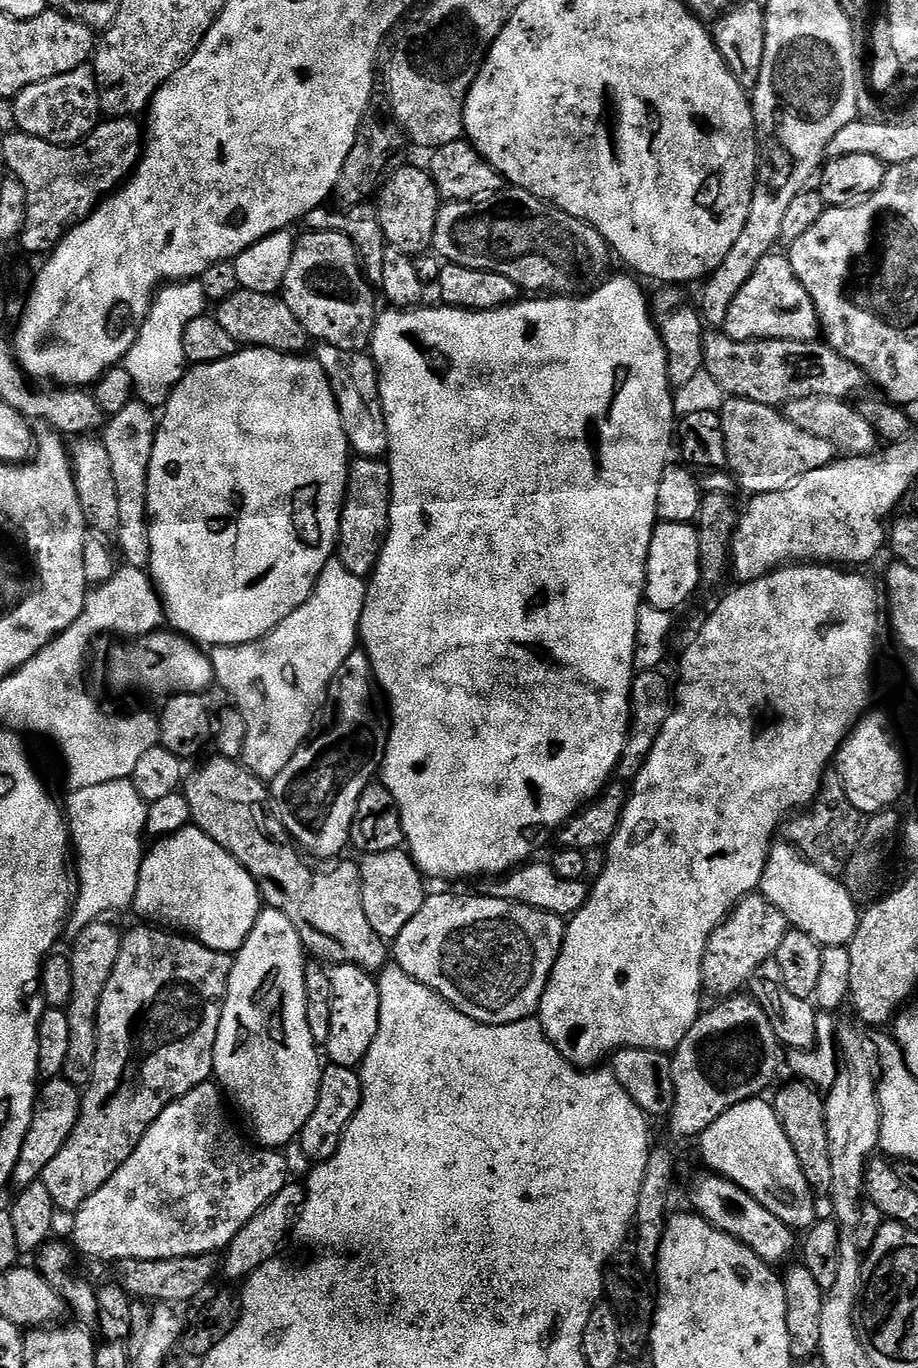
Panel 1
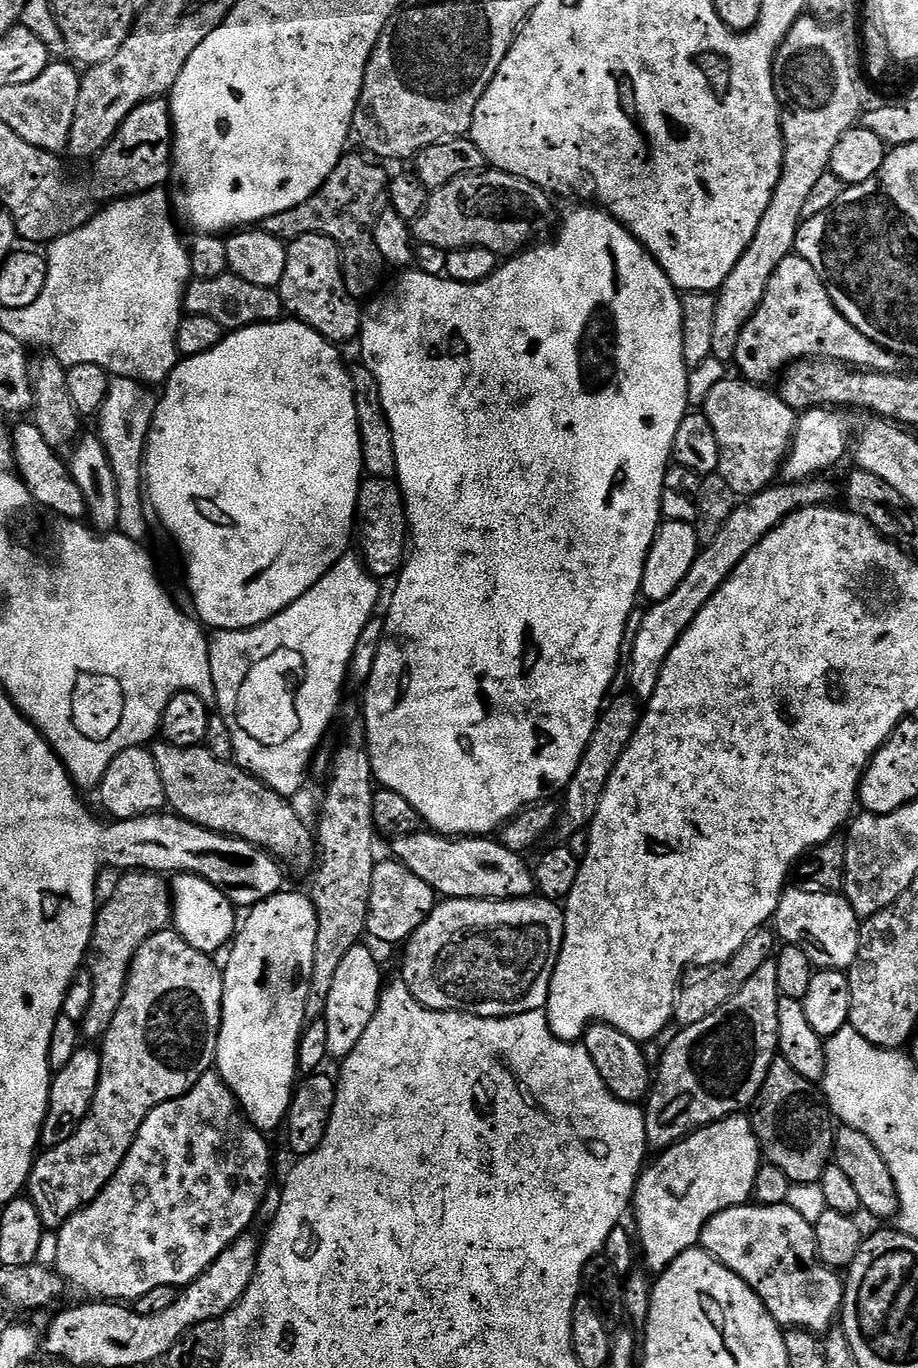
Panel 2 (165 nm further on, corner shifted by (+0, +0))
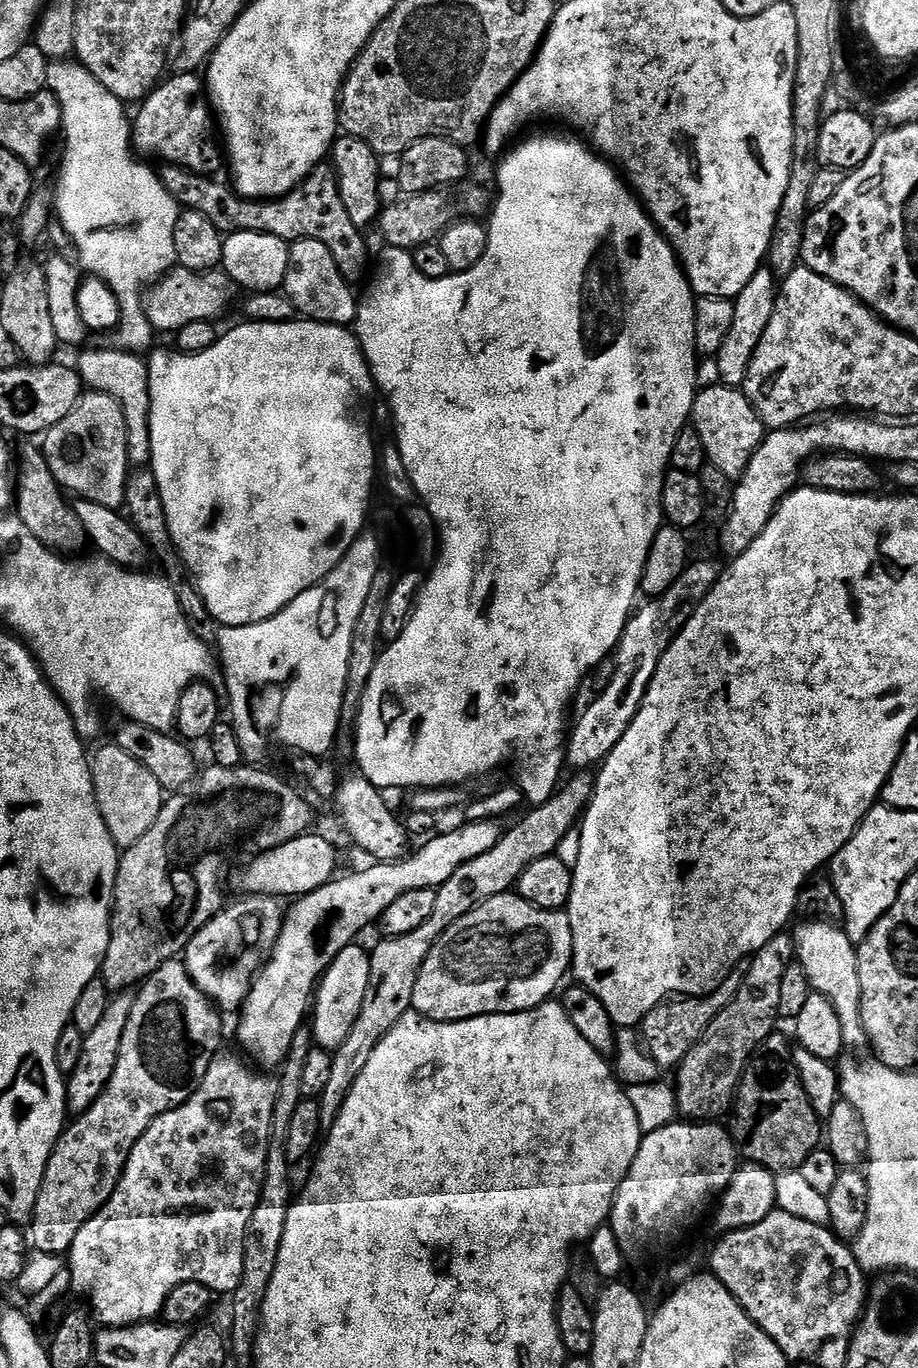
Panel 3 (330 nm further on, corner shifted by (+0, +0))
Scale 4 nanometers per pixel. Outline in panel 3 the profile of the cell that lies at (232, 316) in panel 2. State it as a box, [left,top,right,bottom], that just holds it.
[144,266,238,334]

